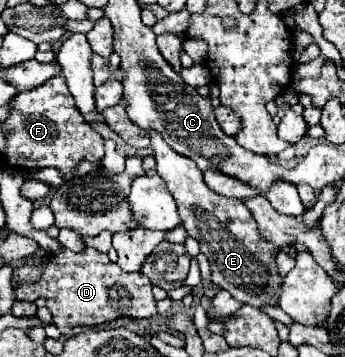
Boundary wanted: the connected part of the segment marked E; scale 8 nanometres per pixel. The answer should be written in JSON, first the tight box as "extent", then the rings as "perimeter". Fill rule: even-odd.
{"extent":[148,131,284,309],"perimeter":[[[152,131],[148,135],[152,149],[156,151],[154,159],[158,175],[164,179],[170,195],[178,205],[182,225],[188,235],[200,243],[202,253],[210,261],[212,283],[220,289],[226,289],[236,301],[244,305],[252,305],[256,309],[264,305],[278,305],[280,287],[284,281],[276,265],[278,247],[260,235],[258,225],[244,201],[214,193],[210,187],[206,187],[202,171],[192,159],[186,159],[170,149],[158,133]]]}

